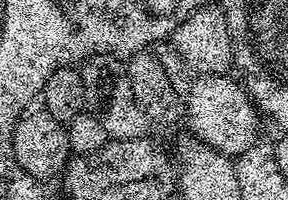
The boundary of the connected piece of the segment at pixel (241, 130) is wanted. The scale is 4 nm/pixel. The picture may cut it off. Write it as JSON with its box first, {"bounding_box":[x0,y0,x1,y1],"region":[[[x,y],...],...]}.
{"bounding_box":[186,74,258,157],"region":[[[231,74],[201,75],[191,80],[188,88],[188,109],[186,124],[193,136],[208,147],[220,151],[223,155],[235,157],[250,149],[258,138],[256,115],[258,108],[252,102],[251,95]]]}

